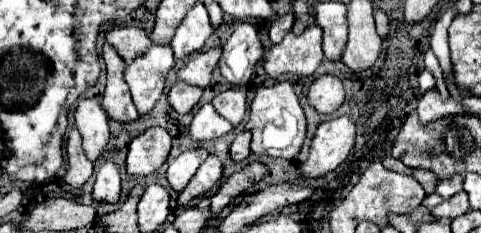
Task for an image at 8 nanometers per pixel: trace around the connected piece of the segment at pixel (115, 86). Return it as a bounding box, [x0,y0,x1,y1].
[103,41,139,123]

